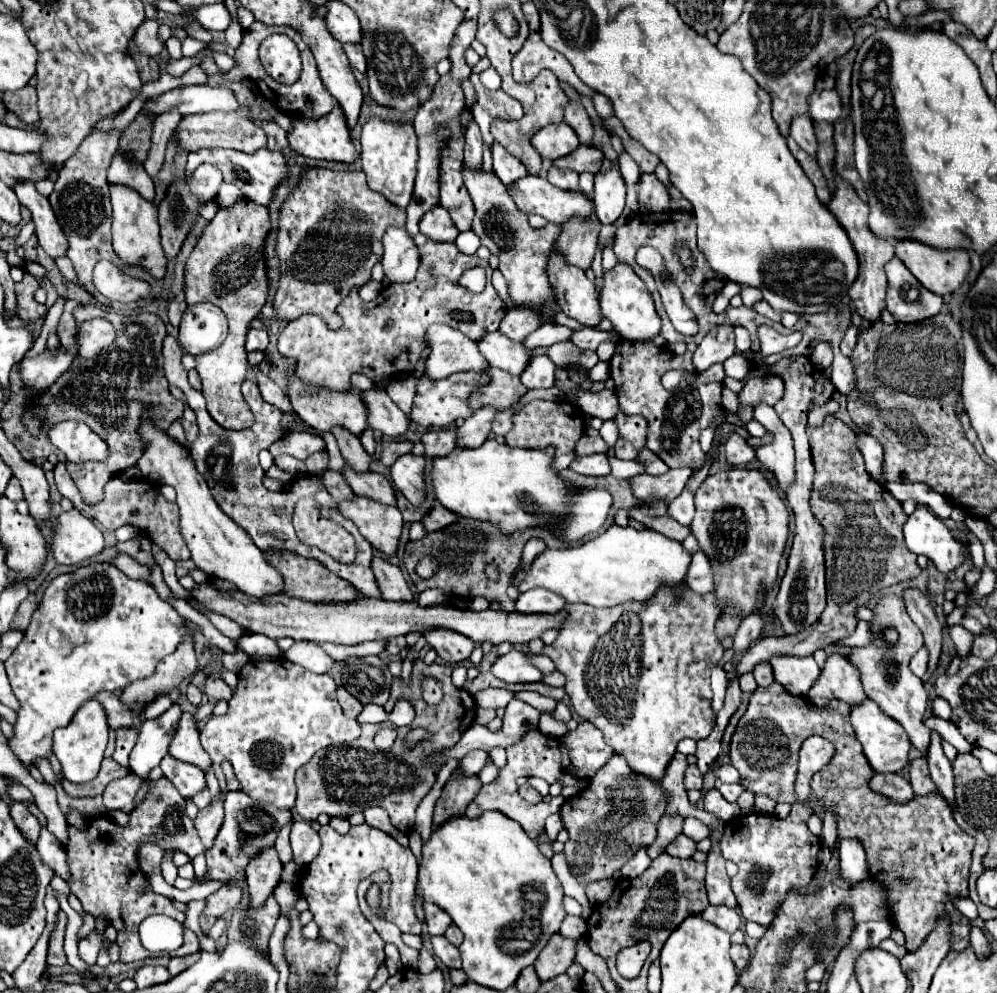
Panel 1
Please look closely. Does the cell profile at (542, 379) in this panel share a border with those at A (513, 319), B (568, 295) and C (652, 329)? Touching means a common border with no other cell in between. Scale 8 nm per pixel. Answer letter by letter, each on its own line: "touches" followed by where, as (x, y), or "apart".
A: apart
B: apart
C: apart

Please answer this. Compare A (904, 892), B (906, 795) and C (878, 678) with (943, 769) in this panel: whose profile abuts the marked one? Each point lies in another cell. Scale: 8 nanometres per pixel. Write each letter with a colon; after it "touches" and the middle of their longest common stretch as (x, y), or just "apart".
A: touches (945, 798)
B: apart
C: touches (929, 744)

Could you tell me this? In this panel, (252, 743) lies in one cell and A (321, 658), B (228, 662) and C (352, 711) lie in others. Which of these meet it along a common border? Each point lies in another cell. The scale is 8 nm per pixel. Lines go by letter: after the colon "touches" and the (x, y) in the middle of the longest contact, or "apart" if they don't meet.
A: touches (303, 667)
B: touches (243, 665)
C: touches (340, 706)

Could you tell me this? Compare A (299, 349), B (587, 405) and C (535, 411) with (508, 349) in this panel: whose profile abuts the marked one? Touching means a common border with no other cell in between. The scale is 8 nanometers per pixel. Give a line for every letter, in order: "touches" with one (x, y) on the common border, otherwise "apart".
A: touches (487, 330)
B: apart
C: apart

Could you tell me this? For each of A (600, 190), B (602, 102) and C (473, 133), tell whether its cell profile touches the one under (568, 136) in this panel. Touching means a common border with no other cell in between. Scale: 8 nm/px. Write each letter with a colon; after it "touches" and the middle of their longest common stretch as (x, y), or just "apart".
A: apart
B: apart
C: apart

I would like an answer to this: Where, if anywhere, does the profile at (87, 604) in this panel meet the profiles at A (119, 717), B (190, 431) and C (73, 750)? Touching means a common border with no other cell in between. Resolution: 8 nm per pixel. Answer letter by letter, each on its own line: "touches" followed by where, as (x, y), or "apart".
A: touches (105, 690)
B: apart
C: touches (68, 723)

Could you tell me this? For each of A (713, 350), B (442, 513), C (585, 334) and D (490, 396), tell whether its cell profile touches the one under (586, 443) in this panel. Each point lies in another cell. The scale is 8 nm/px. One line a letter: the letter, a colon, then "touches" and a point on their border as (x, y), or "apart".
A: apart
B: apart
C: apart
D: apart

